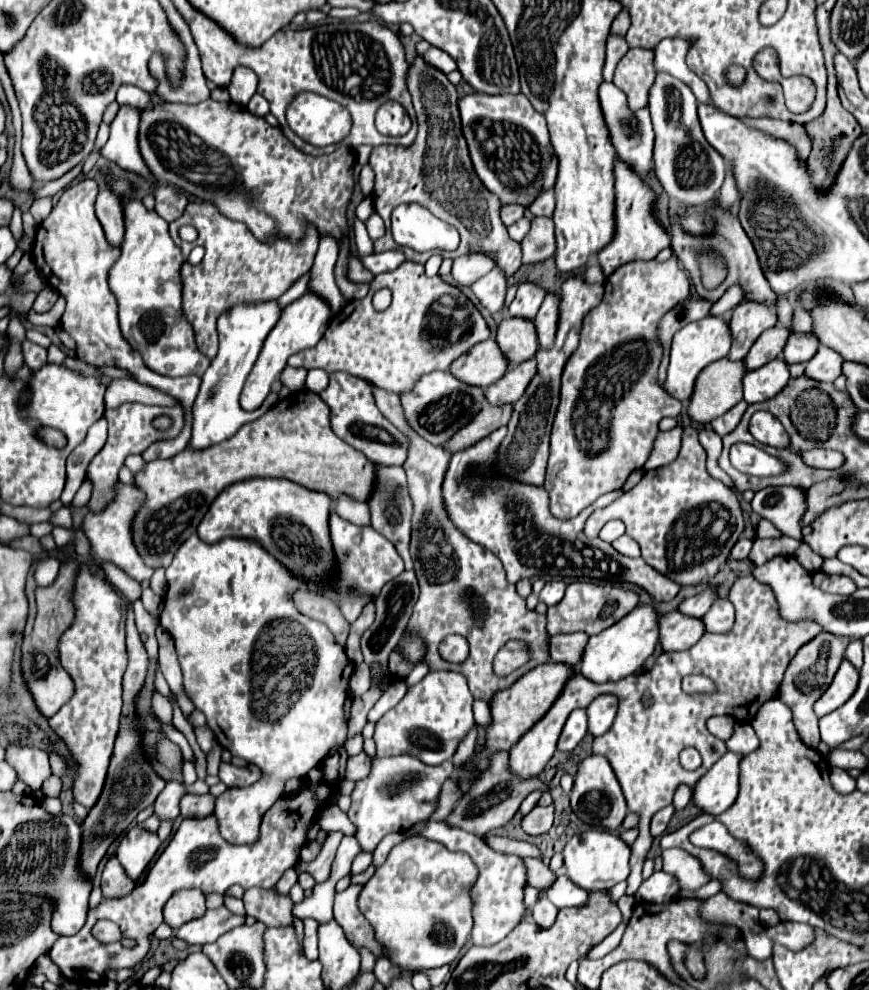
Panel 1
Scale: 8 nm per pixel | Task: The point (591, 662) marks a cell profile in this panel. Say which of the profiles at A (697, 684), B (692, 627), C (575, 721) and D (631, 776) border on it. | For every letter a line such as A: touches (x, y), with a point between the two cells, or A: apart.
A: apart
B: touches (657, 629)
C: apart
D: touches (606, 682)

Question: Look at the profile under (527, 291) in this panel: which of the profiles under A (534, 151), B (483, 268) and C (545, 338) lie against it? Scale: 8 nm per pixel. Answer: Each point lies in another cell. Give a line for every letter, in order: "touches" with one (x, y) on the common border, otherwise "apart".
A: apart
B: apart
C: touches (539, 307)

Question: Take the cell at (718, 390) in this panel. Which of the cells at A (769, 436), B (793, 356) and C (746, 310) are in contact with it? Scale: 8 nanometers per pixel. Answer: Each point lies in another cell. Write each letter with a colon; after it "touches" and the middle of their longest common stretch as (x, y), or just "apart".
A: apart
B: apart
C: touches (734, 360)

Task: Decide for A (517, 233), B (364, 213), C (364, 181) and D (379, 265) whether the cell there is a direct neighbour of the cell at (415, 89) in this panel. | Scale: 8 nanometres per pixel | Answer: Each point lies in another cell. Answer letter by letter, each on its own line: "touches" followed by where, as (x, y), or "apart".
A: touches (511, 237)
B: touches (373, 203)
C: touches (375, 176)
D: touches (393, 250)

